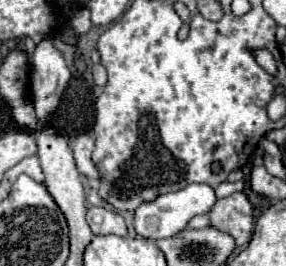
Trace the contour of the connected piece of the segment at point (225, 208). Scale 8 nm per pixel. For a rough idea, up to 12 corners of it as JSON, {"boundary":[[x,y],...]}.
{"boundary":[[244,193],[218,199],[210,225],[234,237],[236,247],[250,241],[252,205]]}

